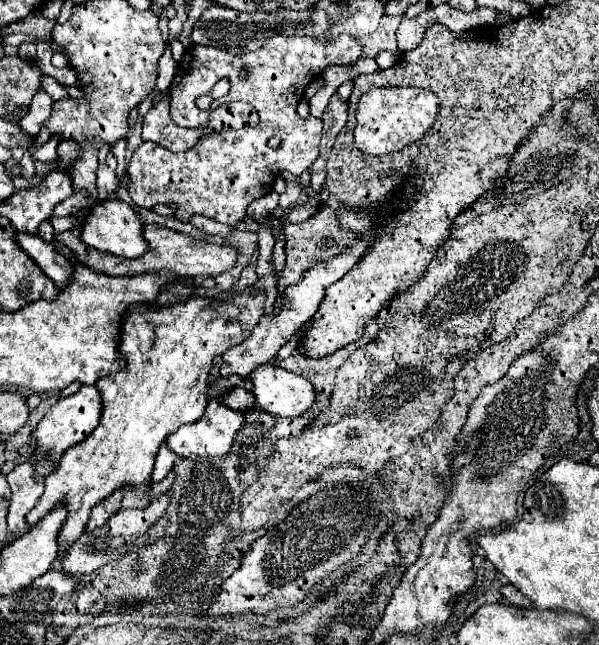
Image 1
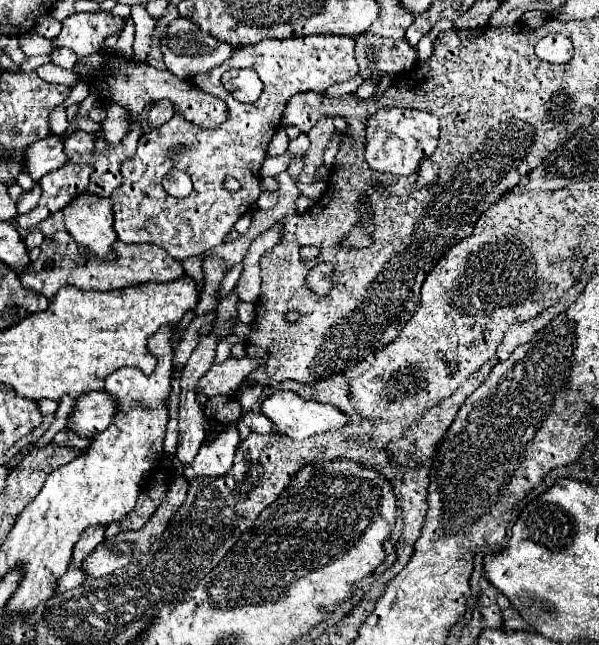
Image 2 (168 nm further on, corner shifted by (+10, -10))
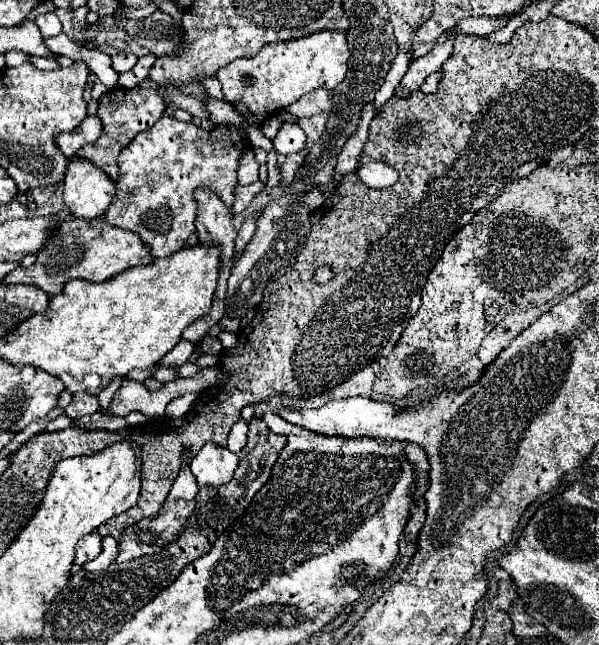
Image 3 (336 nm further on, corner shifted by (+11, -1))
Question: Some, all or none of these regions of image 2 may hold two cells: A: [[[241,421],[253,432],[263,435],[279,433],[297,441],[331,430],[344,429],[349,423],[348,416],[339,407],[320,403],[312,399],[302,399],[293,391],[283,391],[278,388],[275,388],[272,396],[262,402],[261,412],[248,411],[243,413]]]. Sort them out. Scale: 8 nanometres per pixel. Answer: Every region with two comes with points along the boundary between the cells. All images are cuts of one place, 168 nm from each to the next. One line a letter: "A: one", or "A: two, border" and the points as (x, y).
A: two, border (260, 412), (268, 418), (275, 432)

